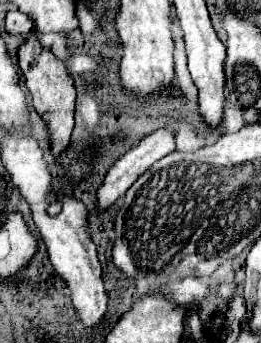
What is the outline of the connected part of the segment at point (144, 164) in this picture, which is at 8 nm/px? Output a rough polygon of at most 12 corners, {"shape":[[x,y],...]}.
{"shape":[[159,128],[123,154],[97,192],[115,204],[153,162],[175,150],[171,128]]}

